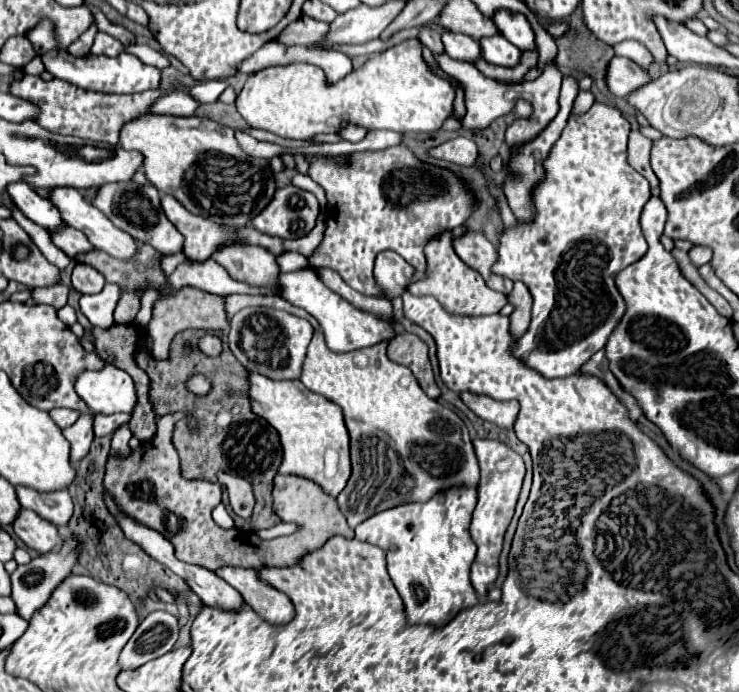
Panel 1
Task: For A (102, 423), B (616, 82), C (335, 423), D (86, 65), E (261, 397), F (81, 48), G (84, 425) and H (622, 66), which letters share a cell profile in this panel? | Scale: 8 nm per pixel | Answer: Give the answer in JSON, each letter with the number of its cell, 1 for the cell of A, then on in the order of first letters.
{"A":1,"B":2,"C":3,"D":4,"E":3,"F":5,"G":6,"H":2}

